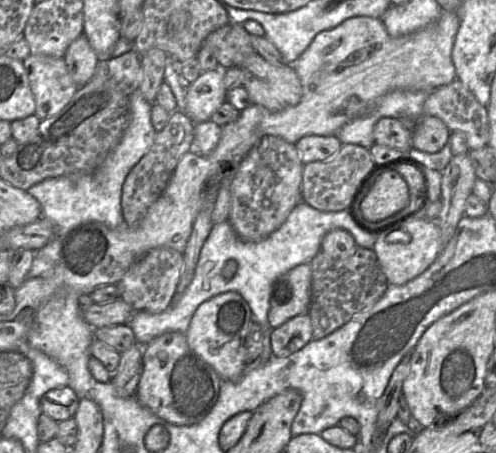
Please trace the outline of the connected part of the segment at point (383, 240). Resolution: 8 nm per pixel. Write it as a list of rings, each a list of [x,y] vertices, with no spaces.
[[[410,218],[377,236],[374,252],[389,285],[404,285],[416,278],[437,259],[442,251],[441,230],[436,220]]]

